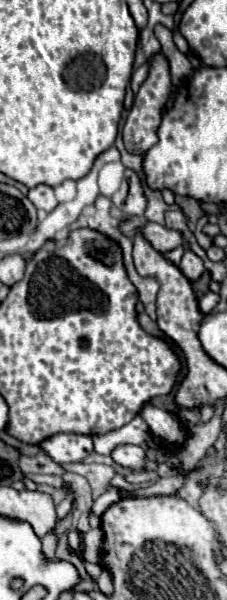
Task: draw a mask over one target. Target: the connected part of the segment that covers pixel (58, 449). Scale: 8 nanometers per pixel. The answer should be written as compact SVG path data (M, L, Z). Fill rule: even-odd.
M60 433L42 443L42 449L56 461L56 463L76 463L84 461L92 451L92 437L90 435L76 435L76 433Z

